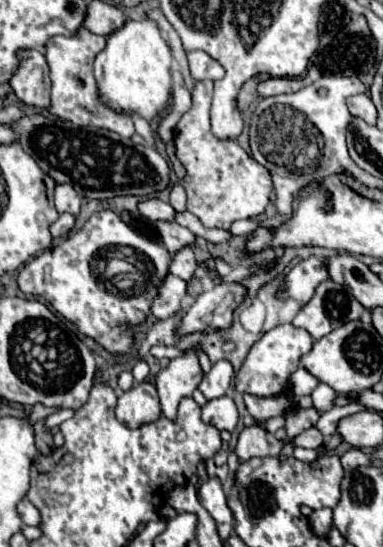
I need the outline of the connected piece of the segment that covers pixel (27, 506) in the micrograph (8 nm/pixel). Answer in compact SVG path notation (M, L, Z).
M23 499L19 505L17 505L17 513L21 517L21 521L25 525L39 525L41 517L39 517L39 511L35 509L35 505L29 501L29 499Z

